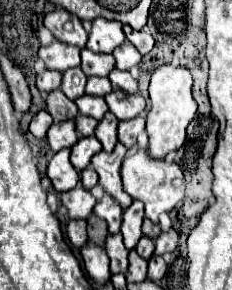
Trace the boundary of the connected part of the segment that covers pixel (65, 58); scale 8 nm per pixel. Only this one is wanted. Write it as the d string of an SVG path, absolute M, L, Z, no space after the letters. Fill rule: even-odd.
M52 41L50 45L40 47L38 57L44 61L46 69L56 69L60 73L80 65L80 49L74 49L72 45L60 41Z

